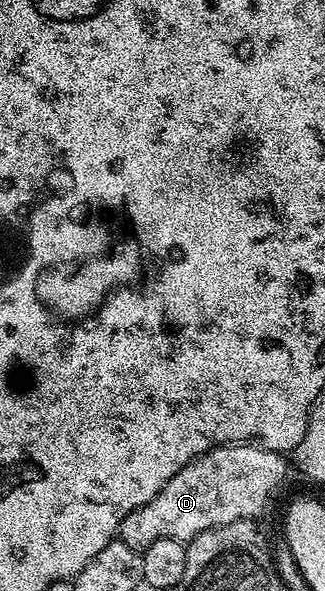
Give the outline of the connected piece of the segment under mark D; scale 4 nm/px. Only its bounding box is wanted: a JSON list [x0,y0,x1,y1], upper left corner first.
[119,445,285,552]

